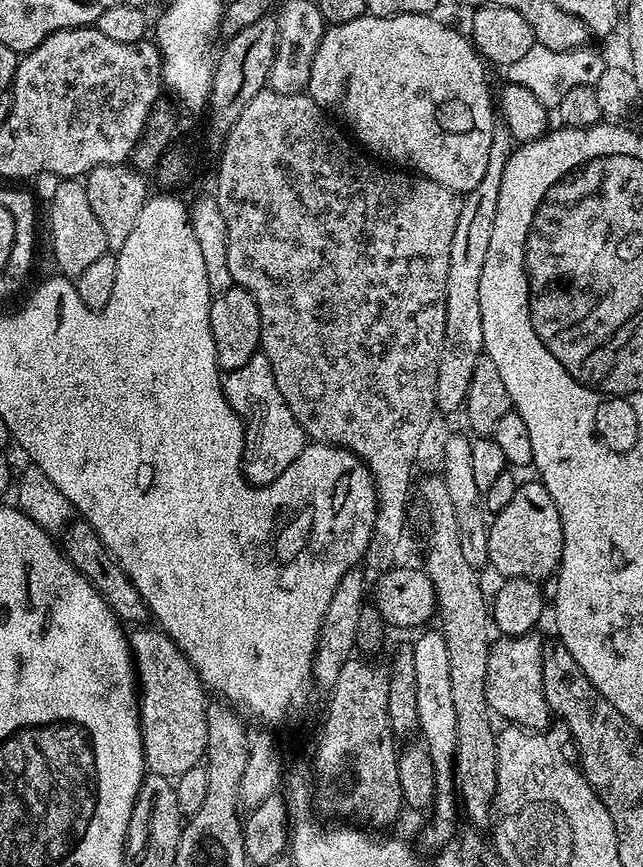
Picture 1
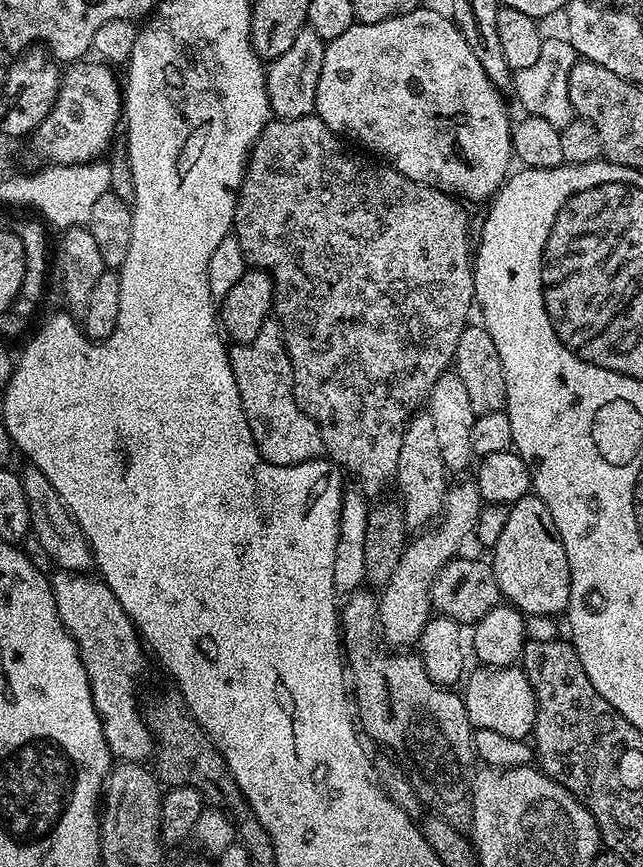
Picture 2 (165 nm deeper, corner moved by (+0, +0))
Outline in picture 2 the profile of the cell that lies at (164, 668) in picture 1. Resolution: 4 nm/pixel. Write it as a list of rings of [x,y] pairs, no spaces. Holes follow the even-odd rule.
[[[61,570],[53,573],[50,583],[58,618],[80,651],[82,666],[92,691],[92,701],[104,723],[108,749],[120,762],[139,764],[147,761],[147,756],[149,759],[153,755],[154,741],[138,704],[136,708],[136,679],[144,668],[146,653],[136,624],[126,614],[126,610],[122,610],[122,602],[118,602],[110,586],[106,586],[95,575]]]

